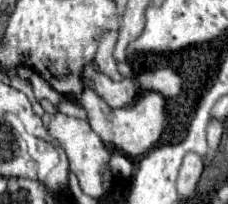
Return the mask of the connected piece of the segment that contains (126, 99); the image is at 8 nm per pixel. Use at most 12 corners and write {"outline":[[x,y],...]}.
{"outline":[[90,64],[84,76],[94,76],[96,92],[110,108],[134,102],[130,78],[114,82],[96,74]]}

